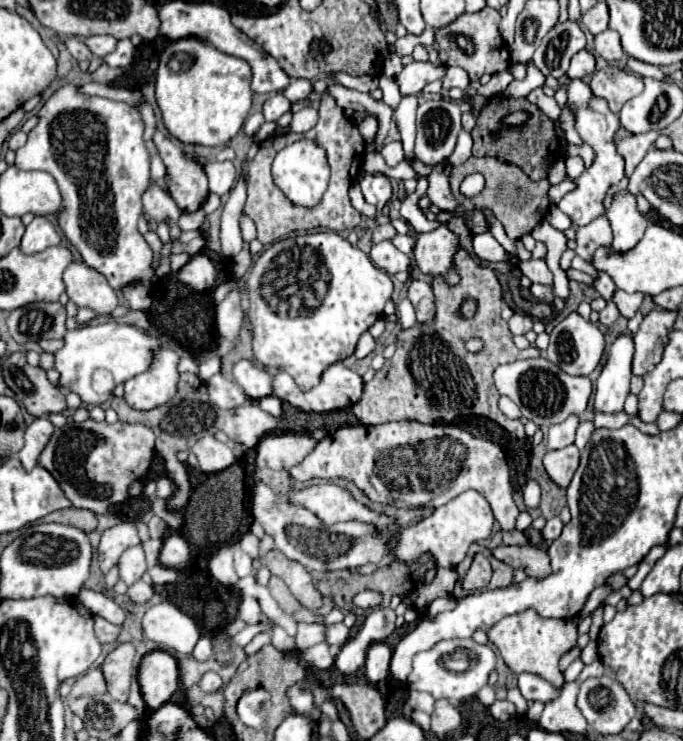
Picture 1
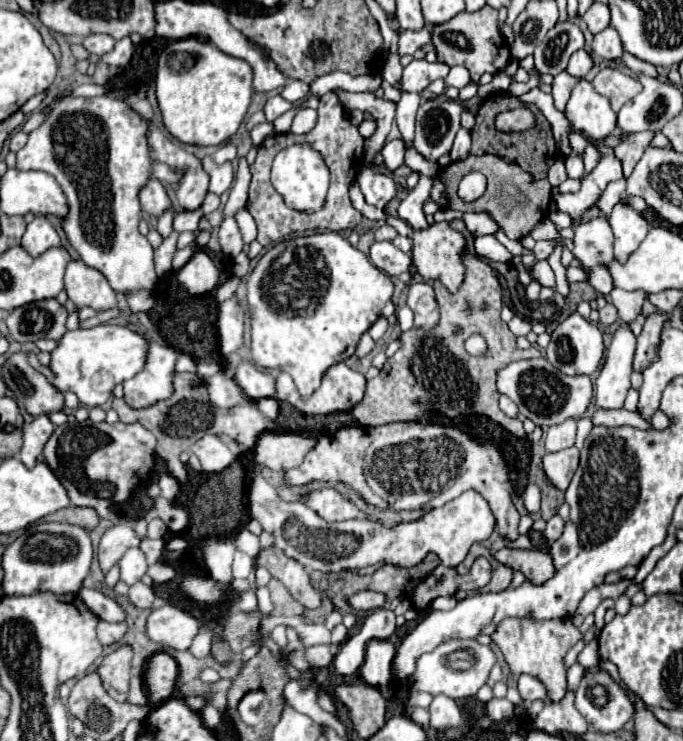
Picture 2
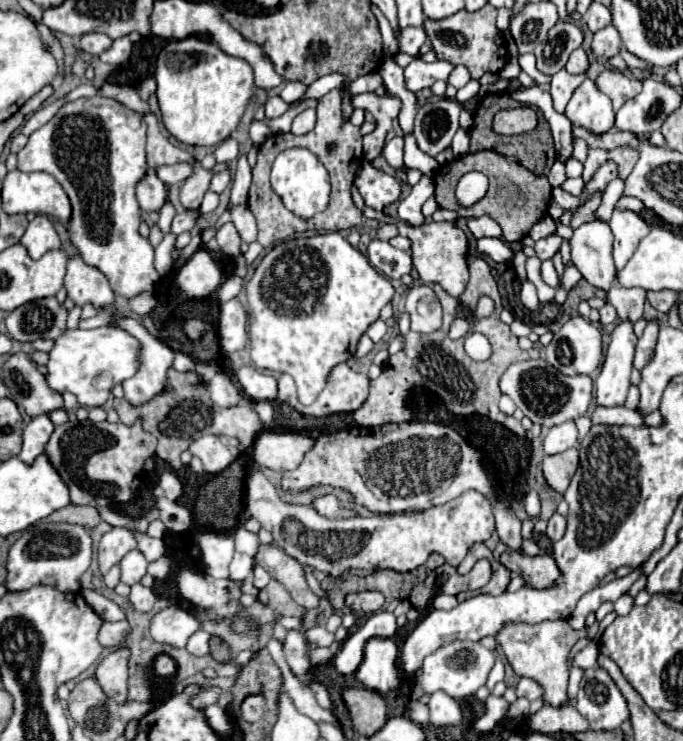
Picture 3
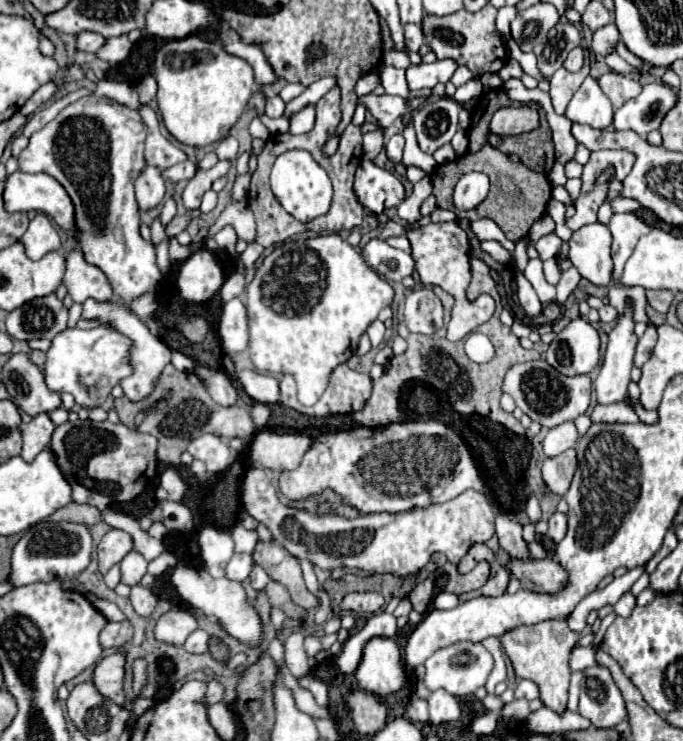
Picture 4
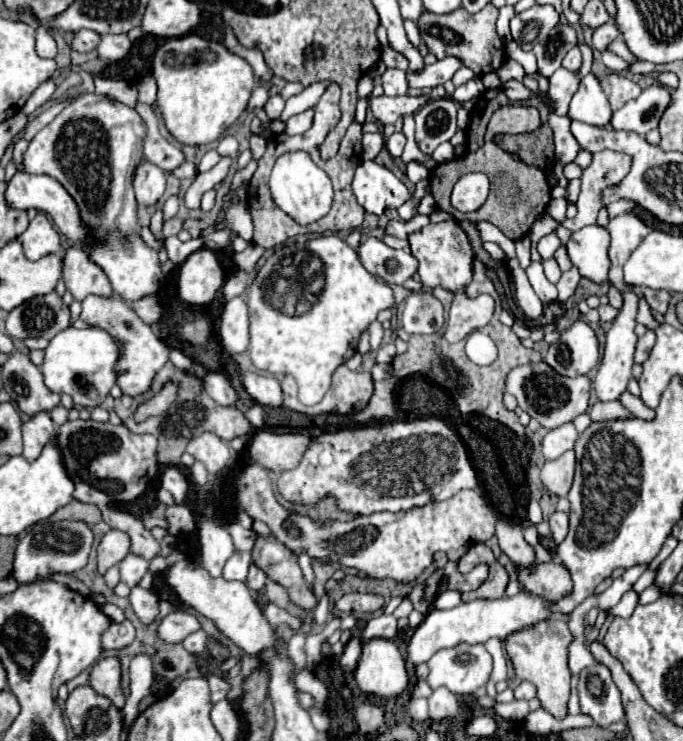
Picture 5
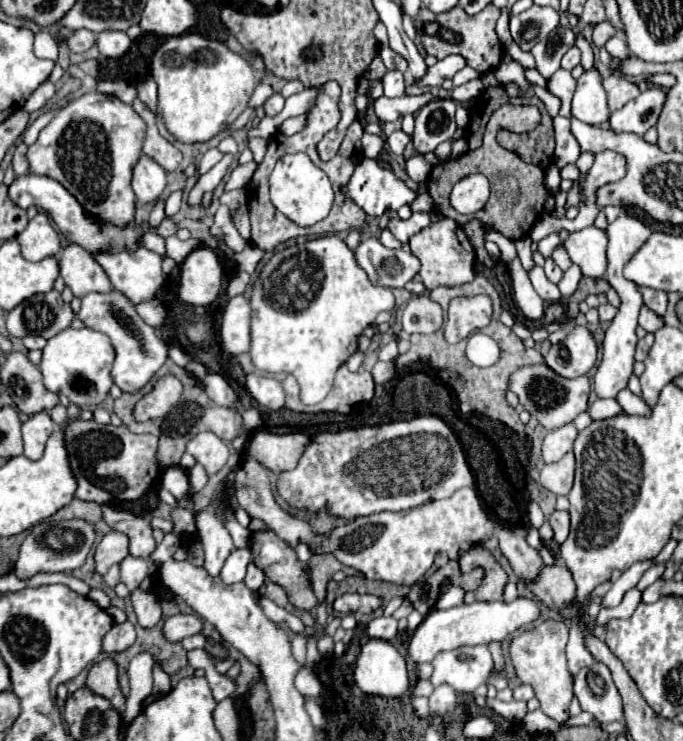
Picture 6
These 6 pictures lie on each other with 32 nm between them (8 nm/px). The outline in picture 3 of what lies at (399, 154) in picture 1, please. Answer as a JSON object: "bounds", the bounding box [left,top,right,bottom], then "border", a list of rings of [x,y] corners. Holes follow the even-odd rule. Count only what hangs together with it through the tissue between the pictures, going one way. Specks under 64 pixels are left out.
{"bounds":[382,136,404,168],"border":[[[394,136],[392,140],[386,142],[382,154],[384,154],[386,162],[392,168],[400,168],[402,166],[402,150],[404,150],[404,138],[402,136]]]}

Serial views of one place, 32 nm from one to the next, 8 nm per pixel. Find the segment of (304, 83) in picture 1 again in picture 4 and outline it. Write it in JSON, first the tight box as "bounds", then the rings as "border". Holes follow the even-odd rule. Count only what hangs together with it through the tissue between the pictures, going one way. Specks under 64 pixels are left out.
{"bounds":[280,82,304,102],"border":[[[296,82],[296,84],[286,84],[286,86],[282,88],[282,92],[280,92],[280,98],[282,98],[284,102],[288,102],[288,100],[296,98],[298,94],[302,94],[302,92],[304,92],[304,86],[302,86],[300,82]]]}

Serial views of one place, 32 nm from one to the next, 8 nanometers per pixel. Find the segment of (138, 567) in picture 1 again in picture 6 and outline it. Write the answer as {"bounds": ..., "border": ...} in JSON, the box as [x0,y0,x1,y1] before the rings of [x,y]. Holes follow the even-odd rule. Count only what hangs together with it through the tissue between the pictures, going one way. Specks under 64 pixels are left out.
{"bounds":[120,556,150,592],"border":[[[126,556],[120,562],[120,582],[124,582],[130,592],[136,590],[148,574],[150,574],[150,562],[146,558]]]}

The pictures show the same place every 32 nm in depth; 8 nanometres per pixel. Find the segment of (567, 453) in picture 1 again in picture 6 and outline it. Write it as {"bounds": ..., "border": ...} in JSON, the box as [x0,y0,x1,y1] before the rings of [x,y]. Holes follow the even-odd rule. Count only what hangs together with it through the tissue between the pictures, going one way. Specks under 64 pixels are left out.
{"bounds":[540,452,574,496],"border":[[[568,452],[562,460],[546,464],[540,472],[540,482],[546,490],[566,496],[572,490],[574,482],[574,454]]]}

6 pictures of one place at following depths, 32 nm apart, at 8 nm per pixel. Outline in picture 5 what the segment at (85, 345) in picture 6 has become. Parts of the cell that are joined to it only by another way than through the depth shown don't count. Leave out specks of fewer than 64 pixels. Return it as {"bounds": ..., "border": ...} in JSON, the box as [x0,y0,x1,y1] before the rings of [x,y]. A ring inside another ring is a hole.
{"bounds":[42,326,120,408],"border":[[[74,326],[58,332],[48,348],[44,350],[42,374],[44,384],[56,394],[68,394],[74,406],[80,408],[96,408],[104,402],[110,388],[116,384],[114,364],[120,356],[120,348],[112,336],[108,336],[100,328],[84,328],[78,330]]]}

